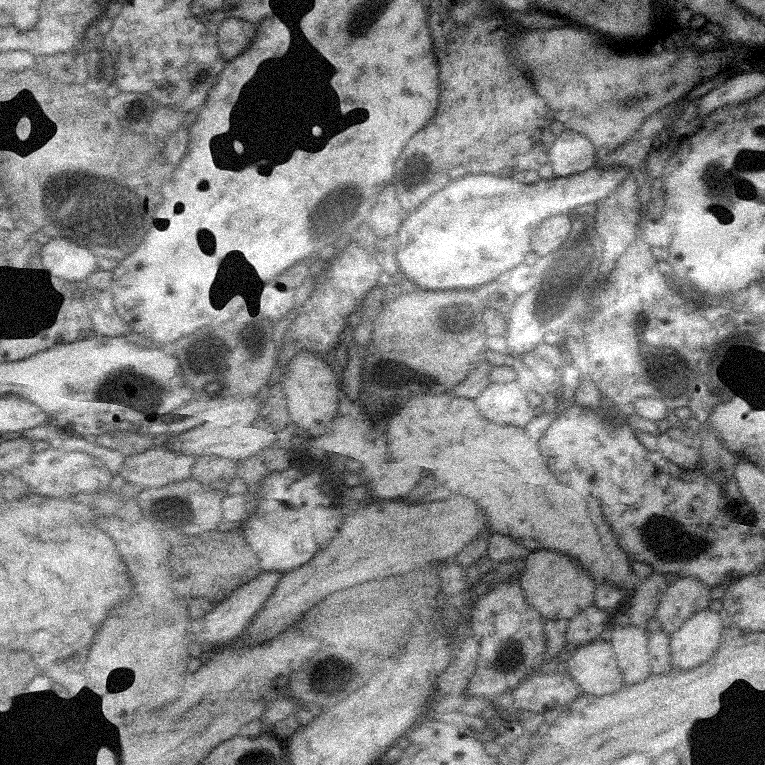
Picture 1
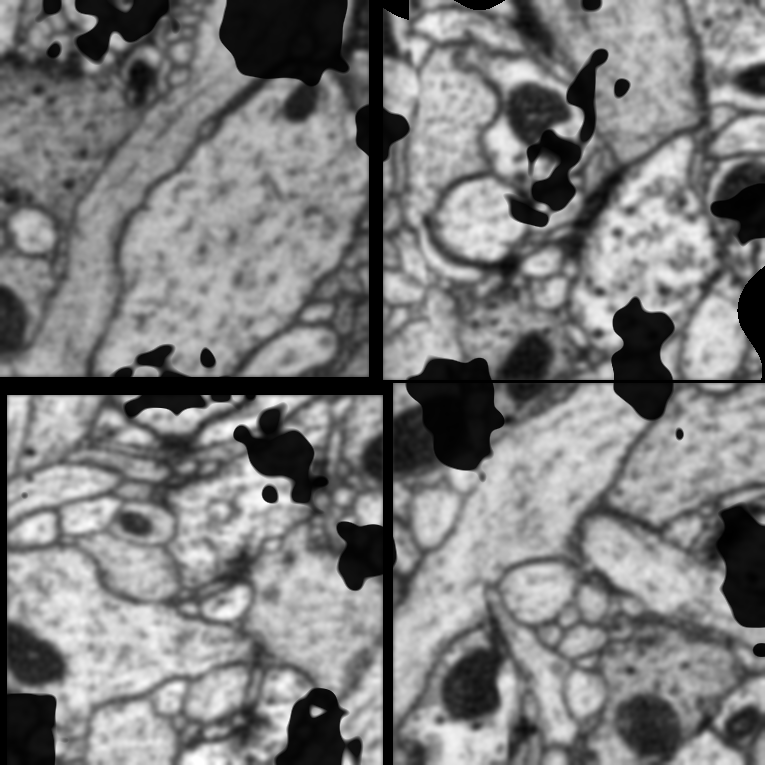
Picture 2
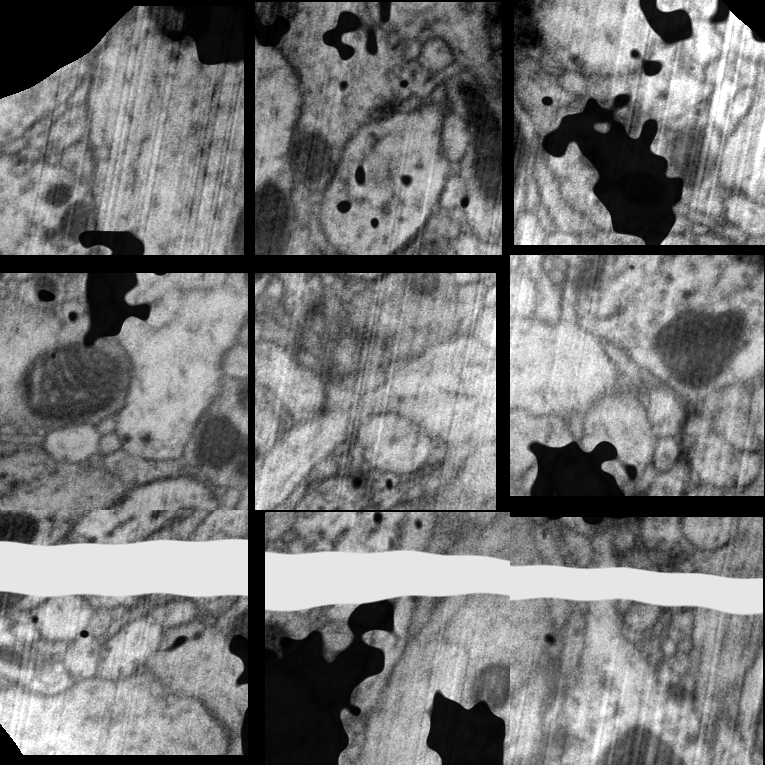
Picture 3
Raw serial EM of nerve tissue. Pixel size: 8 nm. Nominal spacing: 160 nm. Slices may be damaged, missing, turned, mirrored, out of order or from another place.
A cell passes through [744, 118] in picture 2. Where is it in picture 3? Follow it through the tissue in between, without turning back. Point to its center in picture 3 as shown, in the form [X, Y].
[411, 145]

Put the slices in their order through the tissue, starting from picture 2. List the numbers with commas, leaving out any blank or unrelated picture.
2, 1, 3

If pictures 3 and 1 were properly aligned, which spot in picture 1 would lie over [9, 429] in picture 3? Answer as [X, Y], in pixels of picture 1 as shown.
[29, 225]

